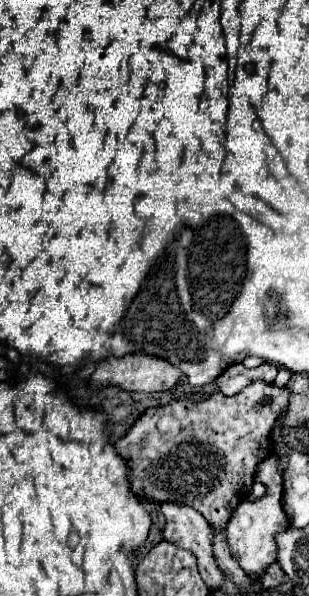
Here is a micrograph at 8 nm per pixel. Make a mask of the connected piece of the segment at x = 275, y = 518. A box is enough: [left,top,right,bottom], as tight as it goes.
[226,454,288,580]

